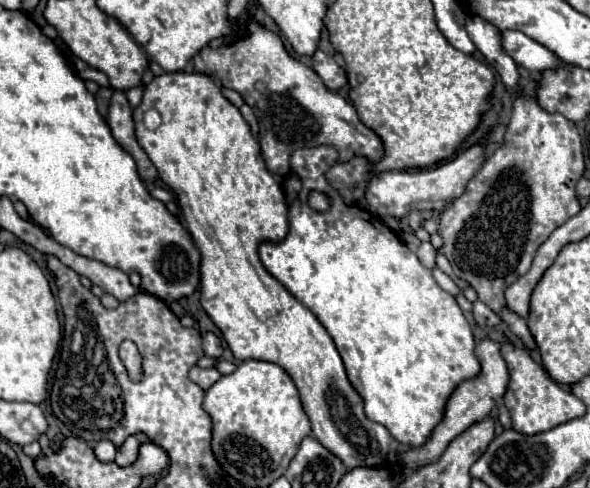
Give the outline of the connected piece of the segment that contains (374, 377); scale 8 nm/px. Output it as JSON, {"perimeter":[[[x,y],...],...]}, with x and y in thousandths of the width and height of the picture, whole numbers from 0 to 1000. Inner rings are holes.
{"perimeter":[[[566,301],[505,305],[495,314],[495,350],[512,371],[505,408],[492,420],[488,486],[471,498],[444,498],[441,531],[447,547],[512,621],[519,625],[559,691],[583,740],[590,781],[617,818],[617,846],[627,863],[651,871],[664,895],[685,912],[715,916],[736,875],[749,863],[756,826],[769,797],[814,764],[814,740],[803,727],[803,686],[780,637],[773,613],[749,596],[708,527],[658,469],[647,453],[603,424],[586,420],[559,379],[553,379],[549,350],[569,334]],[[542,391],[556,400],[559,424],[553,432],[522,428],[522,400]]]}

